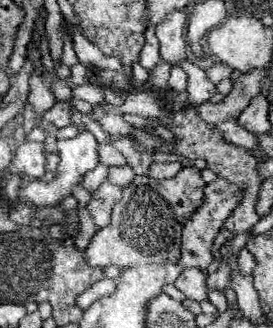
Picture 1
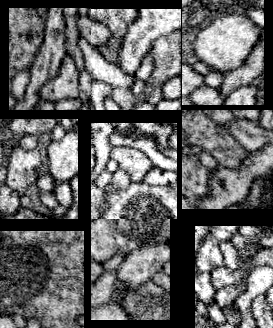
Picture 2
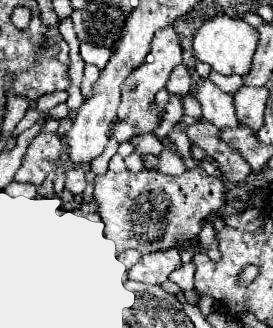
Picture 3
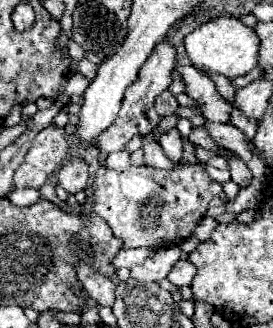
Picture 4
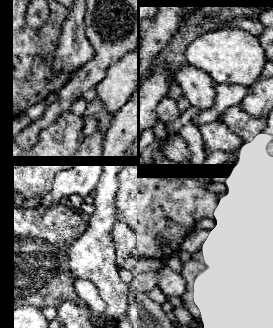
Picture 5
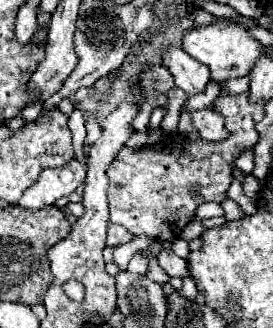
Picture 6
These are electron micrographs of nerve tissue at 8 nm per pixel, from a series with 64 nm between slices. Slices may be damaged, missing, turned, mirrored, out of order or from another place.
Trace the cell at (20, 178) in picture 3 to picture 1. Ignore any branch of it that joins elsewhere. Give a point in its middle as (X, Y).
(29, 159)

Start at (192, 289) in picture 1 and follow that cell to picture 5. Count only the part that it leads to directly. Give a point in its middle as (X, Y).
(172, 284)

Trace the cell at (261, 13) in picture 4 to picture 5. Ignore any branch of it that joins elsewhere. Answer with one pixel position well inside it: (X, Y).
(271, 17)

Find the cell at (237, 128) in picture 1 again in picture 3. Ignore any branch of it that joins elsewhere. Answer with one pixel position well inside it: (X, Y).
(218, 108)

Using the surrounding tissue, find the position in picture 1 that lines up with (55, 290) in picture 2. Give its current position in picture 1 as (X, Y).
(61, 275)

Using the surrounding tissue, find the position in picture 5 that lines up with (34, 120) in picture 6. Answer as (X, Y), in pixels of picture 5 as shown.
(47, 112)

